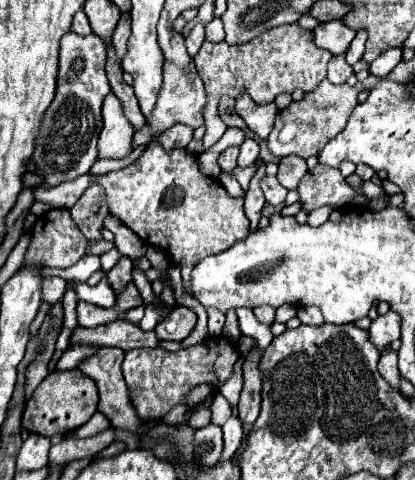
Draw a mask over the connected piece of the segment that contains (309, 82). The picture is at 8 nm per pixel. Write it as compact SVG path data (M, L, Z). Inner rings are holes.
M288 24L280 28L270 28L242 46L230 46L226 42L212 44L204 42L200 52L194 56L198 74L204 82L208 104L204 108L204 148L216 144L227 126L219 121L218 102L220 96L228 94L236 98L246 90L254 102L270 104L278 94L292 94L296 88L310 92L326 78L326 64L332 58L328 50L320 50L312 42L312 30L304 30L298 24Z

